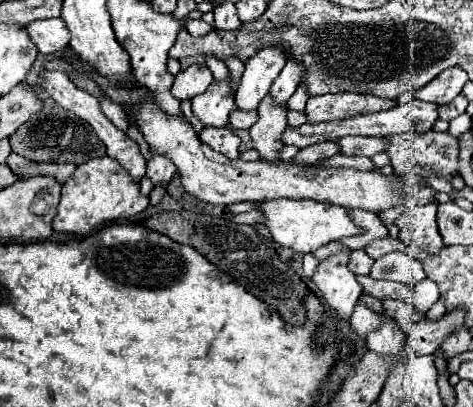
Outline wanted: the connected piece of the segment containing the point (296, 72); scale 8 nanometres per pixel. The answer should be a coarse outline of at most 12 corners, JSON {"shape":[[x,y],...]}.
{"shape":[[288,57],[270,89],[286,103],[304,75],[302,63]]}

